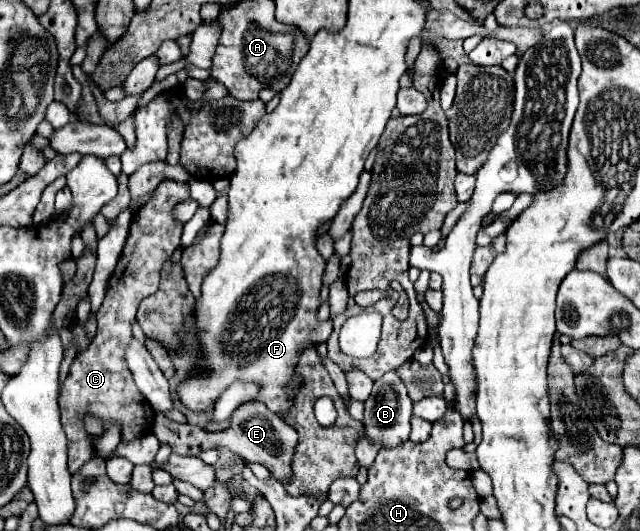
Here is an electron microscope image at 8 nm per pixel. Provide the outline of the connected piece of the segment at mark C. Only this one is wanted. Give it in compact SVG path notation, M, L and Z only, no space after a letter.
M161 183L155 189L155 195L151 203L143 205L131 219L129 237L123 249L123 255L113 271L113 277L109 279L109 289L105 295L105 301L97 313L97 335L93 343L87 347L87 351L81 351L71 371L63 383L61 395L59 395L59 407L61 407L61 425L67 435L67 449L69 449L69 471L75 473L87 463L93 455L91 437L81 427L81 415L91 413L105 419L107 427L113 423L121 423L123 427L123 441L131 441L139 435L145 435L151 431L153 417L151 417L151 405L139 389L135 387L135 381L131 379L131 371L127 371L127 363L123 359L123 347L127 347L127 339L131 337L131 321L137 315L139 303L155 293L159 289L159 275L163 263L175 253L181 241L181 225L173 221L173 207L181 201L189 199L189 187L187 183Z

